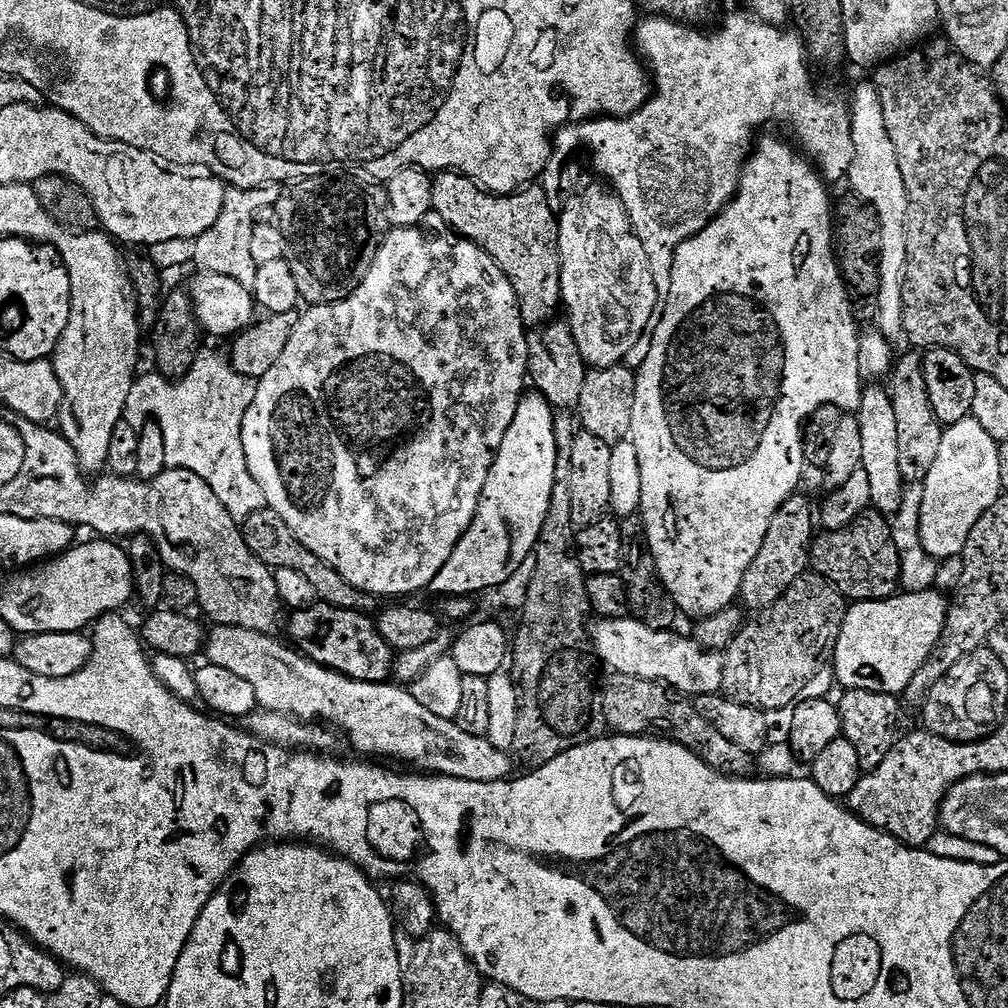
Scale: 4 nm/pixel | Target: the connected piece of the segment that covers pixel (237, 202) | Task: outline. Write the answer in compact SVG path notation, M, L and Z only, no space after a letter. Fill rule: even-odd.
M264 185L264 200L260 200L260 188L227 191L216 222L195 239L196 249L193 265L205 271L218 272L223 276L233 277L246 284L251 283L258 267L252 258L252 252L250 252L250 244L256 225L256 212L273 207L280 197L281 191L279 185ZM228 212L244 212L244 216L228 216Z

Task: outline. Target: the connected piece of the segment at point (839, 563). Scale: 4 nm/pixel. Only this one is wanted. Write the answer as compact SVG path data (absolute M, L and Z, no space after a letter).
M875 510L863 512L857 520L833 532L821 531L813 539L810 564L815 575L823 576L852 602L887 600L898 592L900 558L892 537L892 525Z

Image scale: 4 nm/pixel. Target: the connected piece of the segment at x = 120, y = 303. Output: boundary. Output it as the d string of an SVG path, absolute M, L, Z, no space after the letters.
M100 230L81 231L80 234L84 240L72 240L72 252L64 252L63 256L59 257L68 272L72 305L68 314L68 325L61 334L50 361L63 392L58 411L58 431L72 446L82 472L96 474L108 463L110 438L114 426L118 426L123 417L124 403L134 381L132 343L140 336L140 324L136 321L138 308L126 283L122 255L120 256L119 250L115 248L117 245L113 237Z

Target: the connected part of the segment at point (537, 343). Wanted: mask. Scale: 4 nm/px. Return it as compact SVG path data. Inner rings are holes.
M562 320L549 321L531 329L527 337L528 376L531 385L555 409L570 410L577 407L588 370L567 323Z

